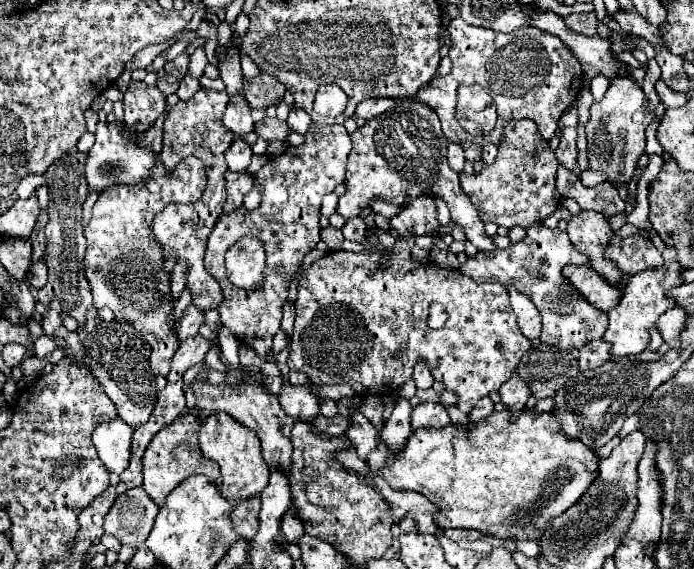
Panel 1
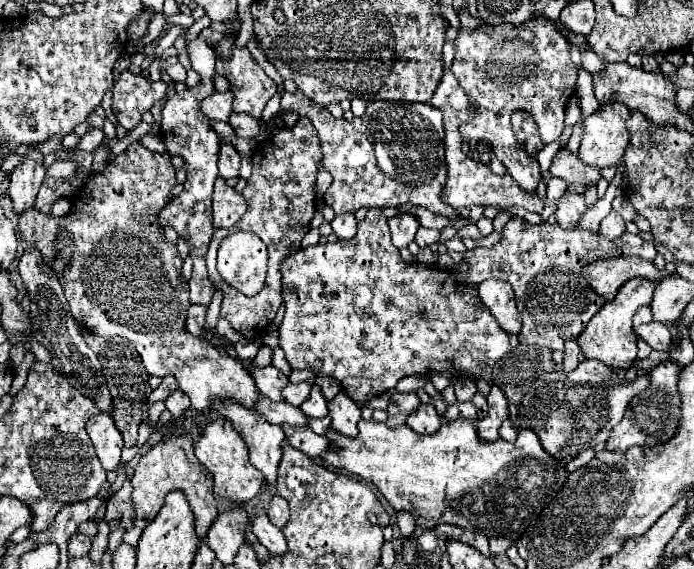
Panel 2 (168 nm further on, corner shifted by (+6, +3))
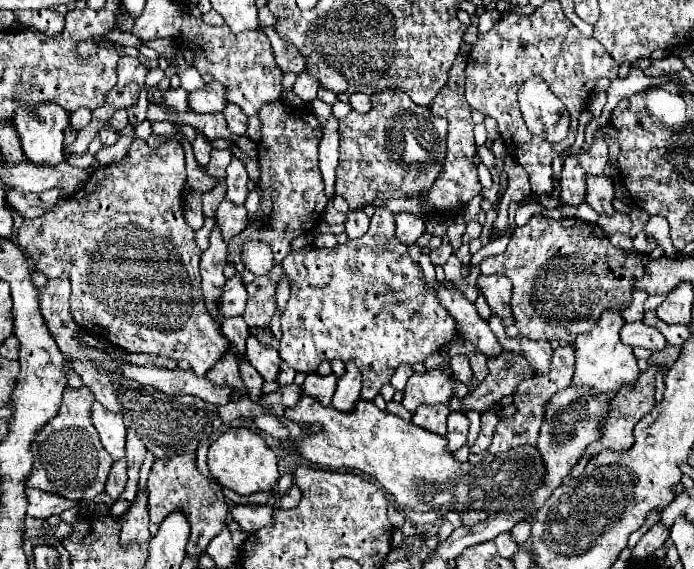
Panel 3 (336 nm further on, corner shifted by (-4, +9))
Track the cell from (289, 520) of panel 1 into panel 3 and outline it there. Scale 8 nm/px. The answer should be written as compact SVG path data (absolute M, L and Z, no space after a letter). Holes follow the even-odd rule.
M290 487L290 489L282 495L282 507L284 507L284 509L296 507L296 505L300 503L300 497L302 497L300 489L298 489L298 487Z

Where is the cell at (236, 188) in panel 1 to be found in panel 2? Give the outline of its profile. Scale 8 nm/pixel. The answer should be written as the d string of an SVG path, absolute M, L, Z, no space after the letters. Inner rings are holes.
M218 176L214 184L212 195L212 209L214 209L214 227L232 227L244 213L246 213L246 201L242 193L238 193L234 187L226 185L226 181Z

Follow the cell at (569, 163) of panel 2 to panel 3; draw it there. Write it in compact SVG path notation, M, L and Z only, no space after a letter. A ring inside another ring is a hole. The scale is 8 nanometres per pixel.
M604 173L602 175L588 175L586 177L586 203L598 213L610 217L614 213L612 207L614 199L614 185L612 179L608 179Z

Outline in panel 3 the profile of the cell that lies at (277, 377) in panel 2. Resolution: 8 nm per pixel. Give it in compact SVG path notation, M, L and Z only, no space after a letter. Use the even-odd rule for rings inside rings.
M250 335L246 341L246 357L252 367L264 377L264 381L274 383L280 369L280 357L272 345L262 345L254 335Z

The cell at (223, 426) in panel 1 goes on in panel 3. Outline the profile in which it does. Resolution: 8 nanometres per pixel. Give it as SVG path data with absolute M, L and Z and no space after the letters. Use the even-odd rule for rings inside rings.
M246 427L228 429L210 445L208 467L210 467L212 477L220 485L236 491L238 495L254 495L260 491L272 491L280 477L274 451L266 445L266 441L258 433Z

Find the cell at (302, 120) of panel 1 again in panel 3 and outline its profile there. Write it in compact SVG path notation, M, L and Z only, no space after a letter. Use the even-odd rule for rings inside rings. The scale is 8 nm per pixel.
M384 89L370 97L372 109L368 113L352 111L340 119L340 165L336 175L336 195L342 195L350 205L350 211L362 209L374 199L388 197L414 197L428 191L440 173L446 155L446 129L448 121L432 115L428 107L420 107L402 91Z

